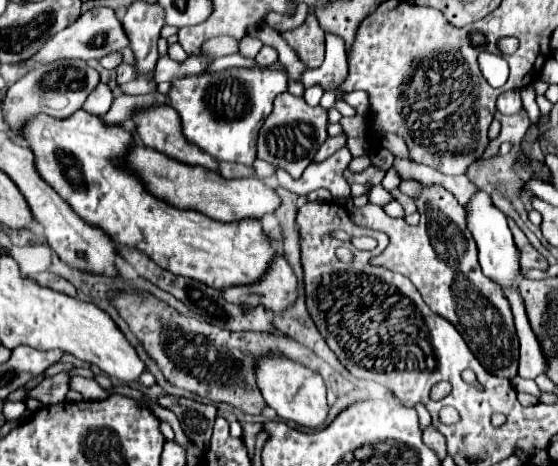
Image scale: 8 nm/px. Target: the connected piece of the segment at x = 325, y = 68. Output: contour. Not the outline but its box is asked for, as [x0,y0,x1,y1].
[301,33,347,91]

